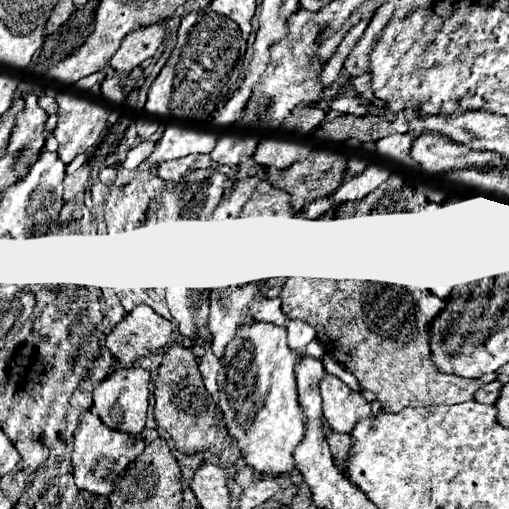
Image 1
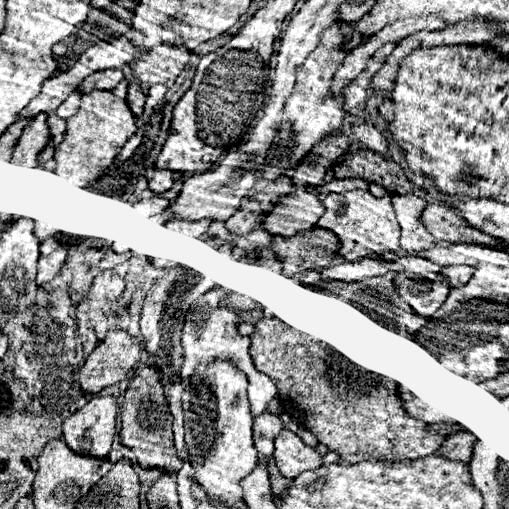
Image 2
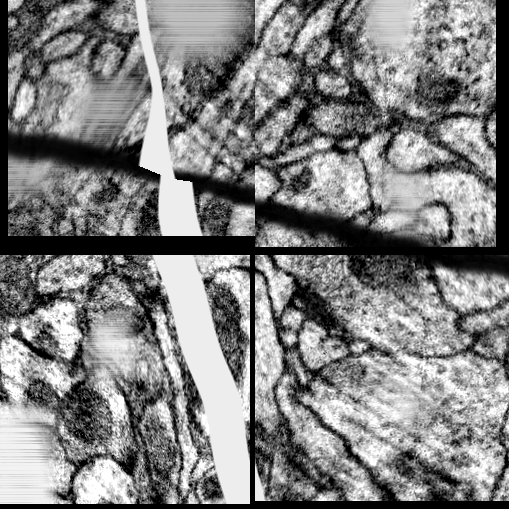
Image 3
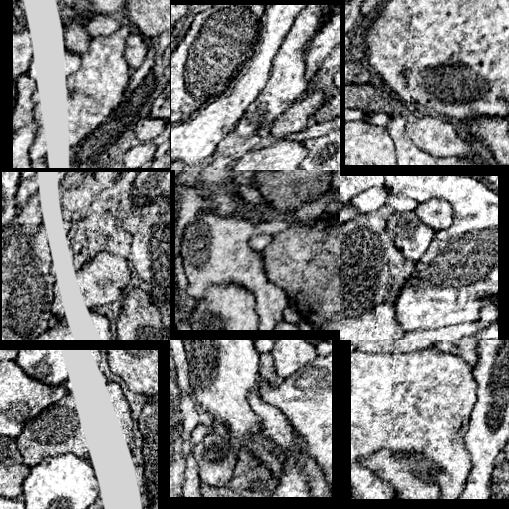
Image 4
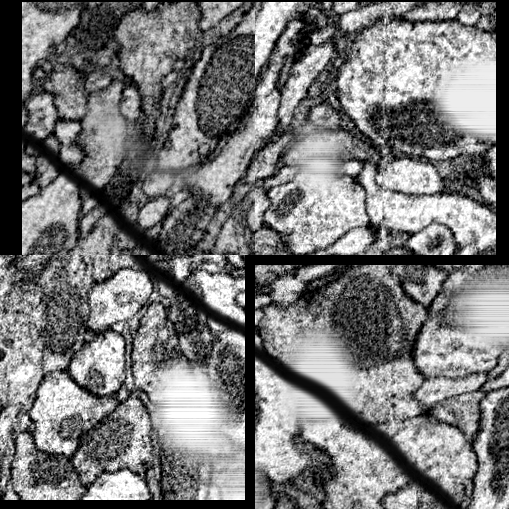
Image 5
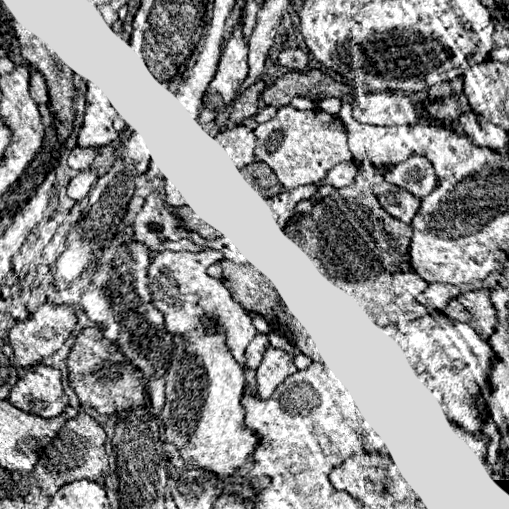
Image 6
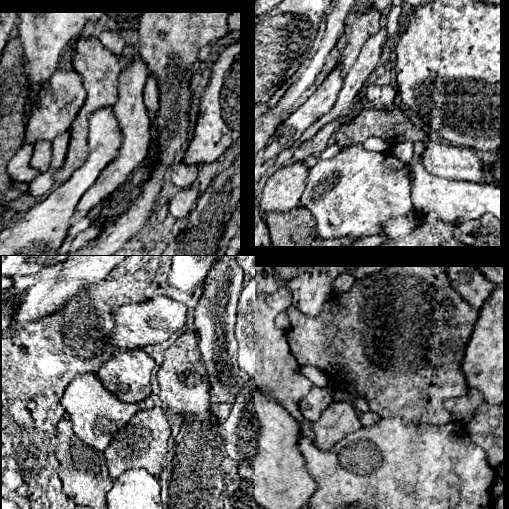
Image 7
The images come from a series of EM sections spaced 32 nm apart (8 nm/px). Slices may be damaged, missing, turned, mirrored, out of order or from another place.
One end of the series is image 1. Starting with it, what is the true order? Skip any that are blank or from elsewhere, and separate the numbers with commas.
1, 2, 3, 4, 5, 6, 7

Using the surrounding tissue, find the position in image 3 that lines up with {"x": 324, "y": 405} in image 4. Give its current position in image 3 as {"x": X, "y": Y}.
{"x": 360, "y": 404}

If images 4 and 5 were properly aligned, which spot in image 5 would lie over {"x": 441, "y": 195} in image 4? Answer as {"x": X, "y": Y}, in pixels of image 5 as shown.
{"x": 440, "y": 222}

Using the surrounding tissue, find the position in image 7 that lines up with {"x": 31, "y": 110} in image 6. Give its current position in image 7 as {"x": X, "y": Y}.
{"x": 142, "y": 116}

